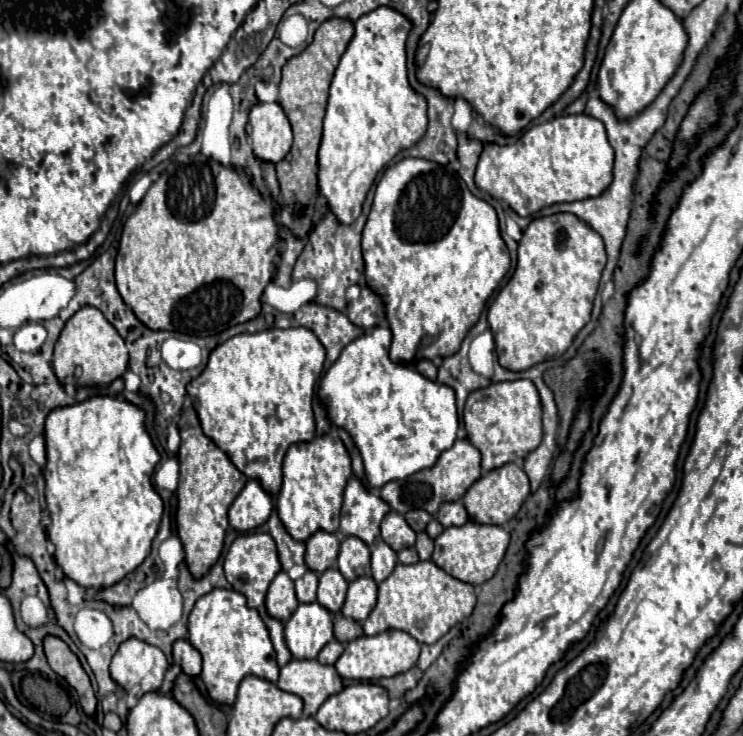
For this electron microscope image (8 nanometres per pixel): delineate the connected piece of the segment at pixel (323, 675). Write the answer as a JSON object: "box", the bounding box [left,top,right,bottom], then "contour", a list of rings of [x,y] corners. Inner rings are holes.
{"box":[276,660,342,718],"contour":[[[290,660],[280,668],[276,686],[284,692],[296,694],[304,702],[304,716],[314,718],[318,708],[332,696],[338,694],[342,678],[334,666],[324,666],[318,660]]]}

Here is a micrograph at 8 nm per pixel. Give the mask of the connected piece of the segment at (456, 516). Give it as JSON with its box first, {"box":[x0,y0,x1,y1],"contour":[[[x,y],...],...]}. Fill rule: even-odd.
{"box":[436,502,468,528],"contour":[[[444,502],[444,506],[440,506],[440,510],[436,512],[436,520],[444,528],[464,526],[464,522],[468,522],[468,514],[466,514],[462,502]]]}

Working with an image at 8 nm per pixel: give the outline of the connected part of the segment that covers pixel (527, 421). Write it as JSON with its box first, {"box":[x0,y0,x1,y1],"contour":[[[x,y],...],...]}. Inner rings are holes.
{"box":[462,380,542,470],"contour":[[[530,380],[492,382],[488,388],[472,392],[466,400],[462,420],[468,440],[482,454],[484,470],[494,470],[508,462],[524,460],[542,442],[542,402]]]}

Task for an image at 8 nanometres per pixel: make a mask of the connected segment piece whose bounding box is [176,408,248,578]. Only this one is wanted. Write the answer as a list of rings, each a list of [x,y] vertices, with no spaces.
[[[194,408],[182,410],[178,432],[180,432],[180,450],[178,450],[180,484],[176,490],[178,498],[176,528],[178,528],[178,538],[182,540],[184,546],[186,566],[190,574],[194,578],[202,578],[220,558],[228,528],[228,508],[238,496],[238,492],[244,488],[248,478],[236,470],[230,458],[208,436],[204,436]]]

